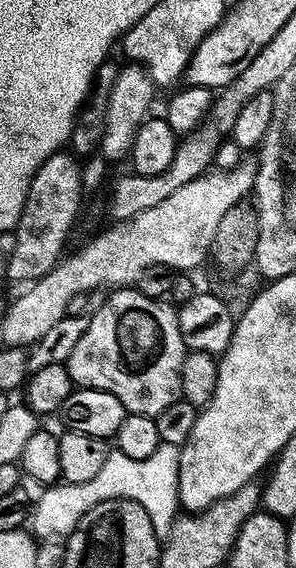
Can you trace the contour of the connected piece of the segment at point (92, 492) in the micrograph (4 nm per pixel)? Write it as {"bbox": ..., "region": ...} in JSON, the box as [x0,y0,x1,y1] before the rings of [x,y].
{"bbox":[32,443,180,541],"region":[[[163,443],[152,453],[152,457],[144,457],[144,461],[132,461],[132,457],[124,457],[117,449],[111,450],[108,461],[100,468],[100,473],[92,477],[92,481],[68,483],[59,481],[47,486],[38,502],[32,507],[32,527],[42,541],[58,541],[69,536],[76,524],[82,521],[84,513],[96,505],[109,499],[131,499],[140,505],[152,517],[152,525],[156,529],[159,540],[166,540],[174,520],[180,514],[178,502],[178,452],[179,448]]]}

